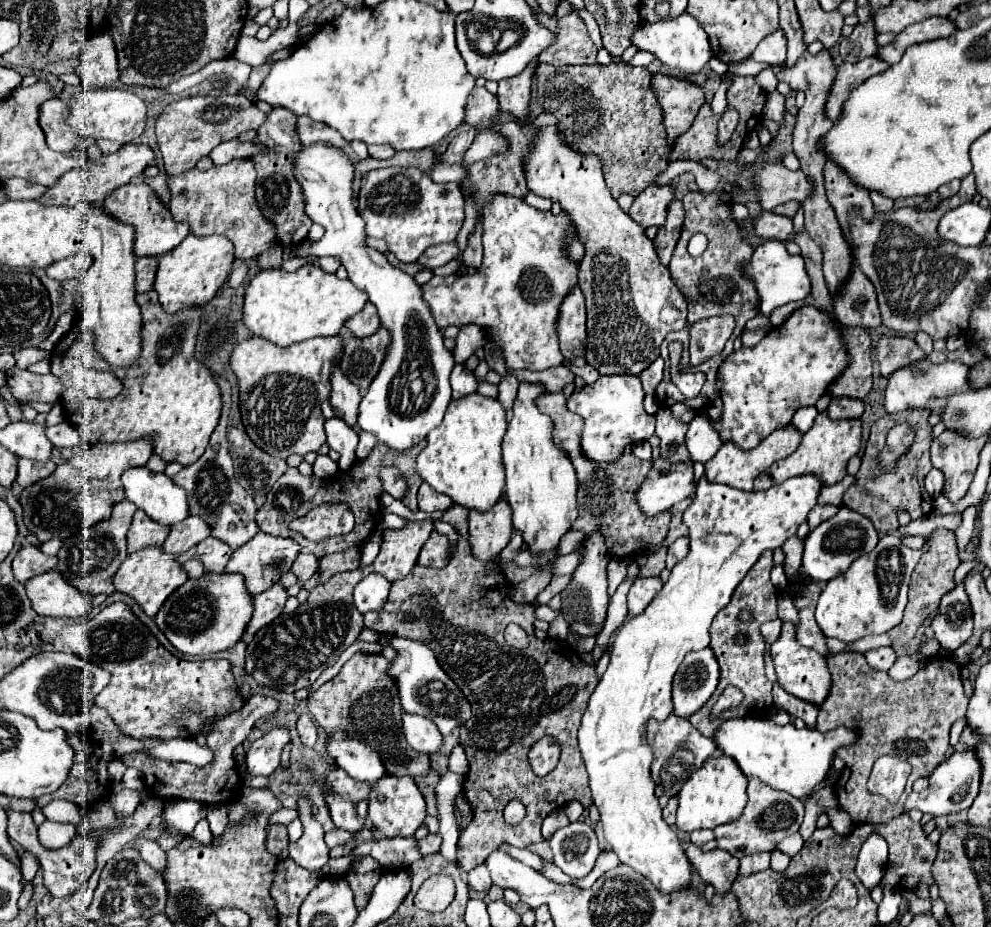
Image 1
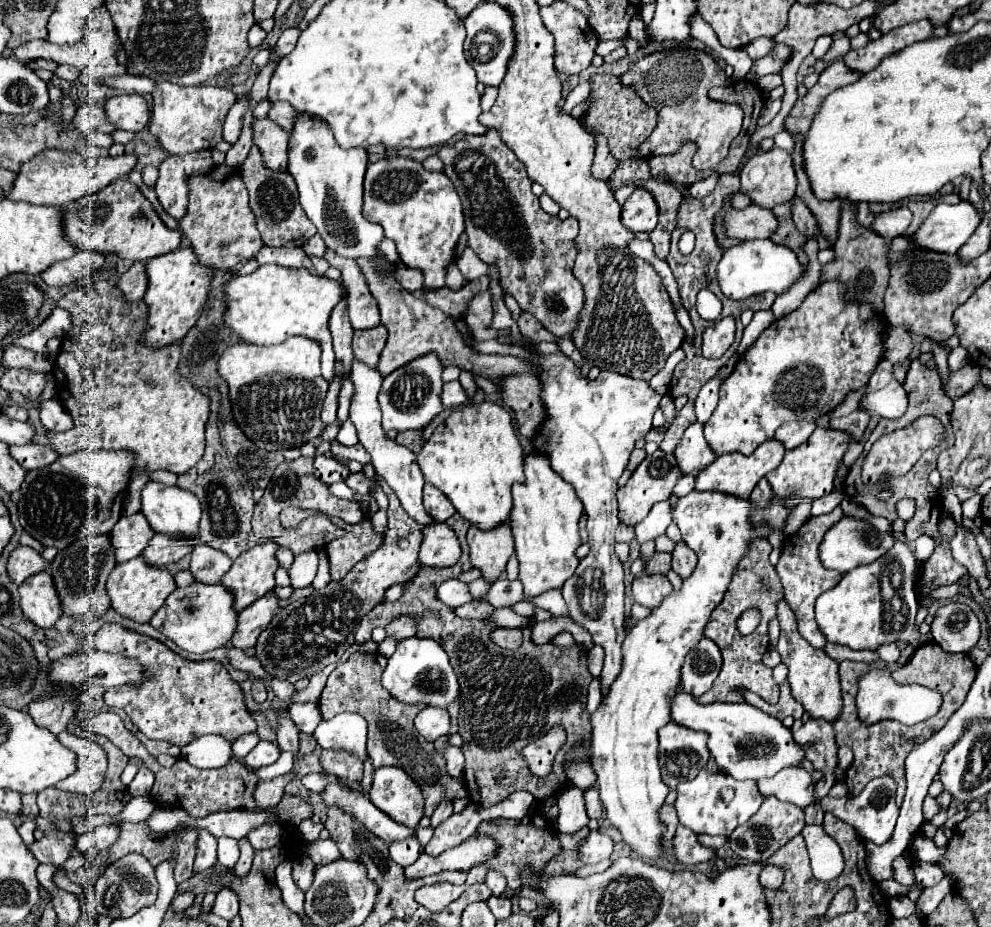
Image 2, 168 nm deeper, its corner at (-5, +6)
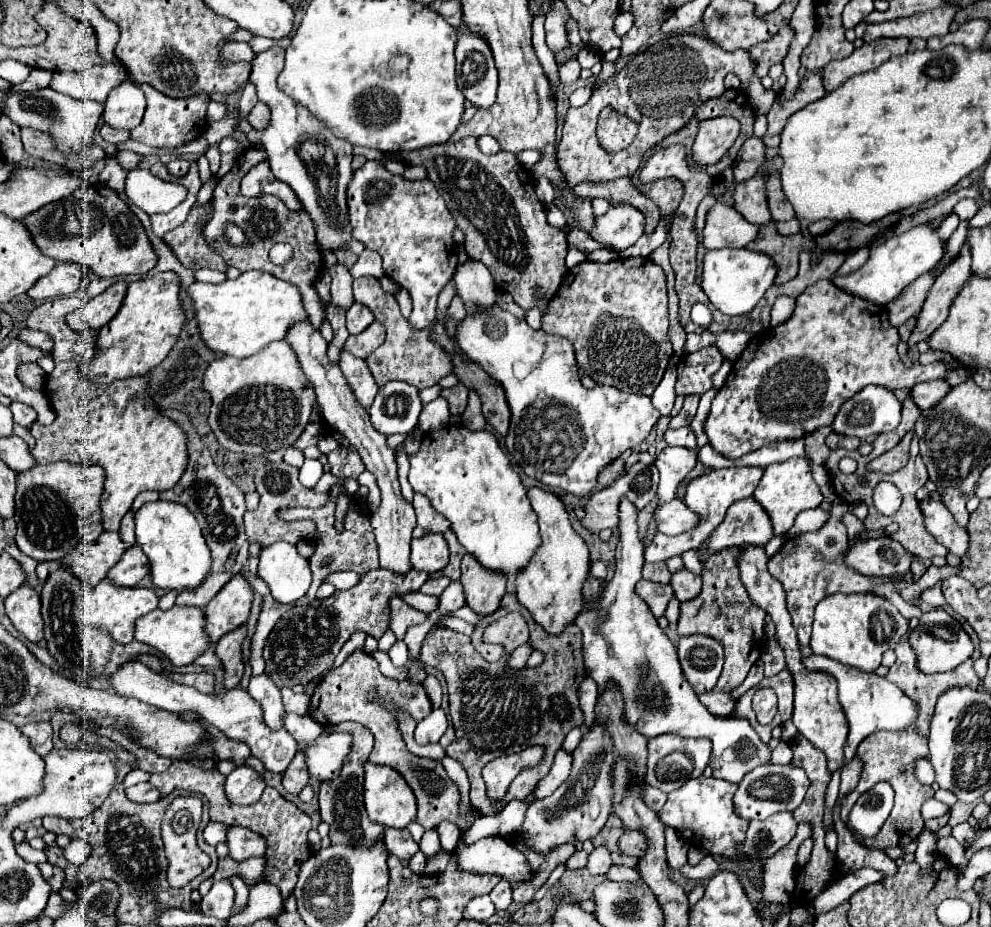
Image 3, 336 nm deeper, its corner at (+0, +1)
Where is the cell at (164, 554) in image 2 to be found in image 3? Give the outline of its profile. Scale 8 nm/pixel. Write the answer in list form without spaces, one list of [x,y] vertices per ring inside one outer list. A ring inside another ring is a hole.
[[[134,545],[130,547],[130,551],[126,551],[122,555],[122,559],[110,569],[108,579],[112,579],[114,583],[122,585],[122,587],[134,587],[138,585],[140,579],[144,579],[146,575],[150,575],[150,561],[146,559],[142,547]]]

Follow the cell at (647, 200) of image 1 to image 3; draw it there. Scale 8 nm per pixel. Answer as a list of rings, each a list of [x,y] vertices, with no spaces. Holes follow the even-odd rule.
[[[612,207],[606,215],[596,219],[592,237],[600,243],[608,243],[614,251],[624,251],[644,235],[644,225],[646,219],[636,207]]]

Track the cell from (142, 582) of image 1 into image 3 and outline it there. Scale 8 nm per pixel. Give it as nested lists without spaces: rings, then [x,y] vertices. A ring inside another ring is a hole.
[[[102,579],[102,583],[94,587],[92,599],[94,599],[94,609],[88,617],[88,623],[100,629],[106,629],[112,635],[112,639],[118,643],[130,643],[134,639],[136,619],[158,607],[158,595],[154,593],[154,589],[118,587],[116,583],[110,583],[110,579]]]

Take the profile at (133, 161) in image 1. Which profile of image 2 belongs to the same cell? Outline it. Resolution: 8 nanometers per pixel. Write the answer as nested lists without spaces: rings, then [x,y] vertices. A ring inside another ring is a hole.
[[[43,150],[41,154],[33,156],[29,162],[25,162],[11,186],[11,190],[5,194],[9,200],[21,200],[35,206],[65,206],[67,202],[73,202],[75,198],[87,196],[91,192],[103,190],[113,180],[125,176],[135,166],[137,158],[133,154],[123,154],[117,158],[105,156],[105,158],[81,158],[77,152],[67,150]]]

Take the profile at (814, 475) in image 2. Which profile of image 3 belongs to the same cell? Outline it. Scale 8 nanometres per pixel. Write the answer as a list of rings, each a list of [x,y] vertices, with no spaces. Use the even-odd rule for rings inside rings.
[[[792,457],[784,463],[774,463],[774,465],[768,465],[764,469],[764,475],[762,475],[762,479],[754,491],[754,499],[770,515],[770,519],[774,523],[774,533],[784,535],[794,525],[794,519],[800,511],[816,509],[824,497],[822,497],[820,487],[816,485],[814,477],[812,477],[808,457]]]

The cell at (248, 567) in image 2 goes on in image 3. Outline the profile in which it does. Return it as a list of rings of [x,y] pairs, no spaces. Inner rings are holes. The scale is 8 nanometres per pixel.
[[[236,573],[226,587],[204,607],[206,613],[206,631],[216,643],[228,631],[244,625],[250,617],[254,601],[254,589],[242,573]]]

